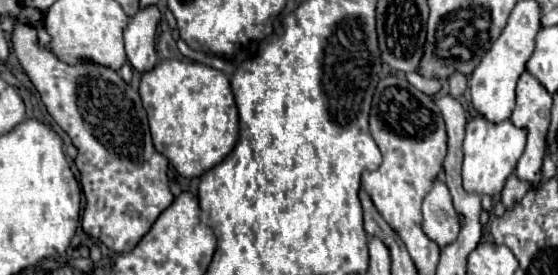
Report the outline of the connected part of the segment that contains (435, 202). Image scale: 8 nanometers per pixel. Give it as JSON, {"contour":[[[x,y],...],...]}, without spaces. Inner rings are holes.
{"contour":[[[436,180],[432,190],[426,194],[422,204],[424,214],[424,232],[432,238],[440,248],[446,242],[454,242],[458,236],[458,214],[454,214],[454,206],[450,202],[450,192],[442,180]]]}

